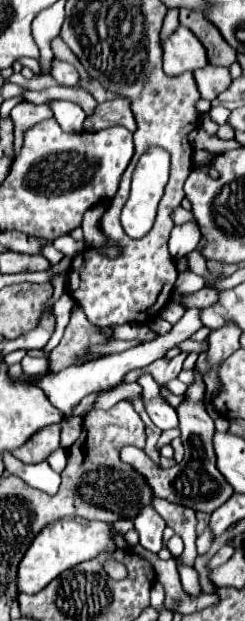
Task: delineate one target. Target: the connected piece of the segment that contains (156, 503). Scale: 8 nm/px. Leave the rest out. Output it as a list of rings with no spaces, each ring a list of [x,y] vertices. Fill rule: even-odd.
[[[153,498],[151,506],[157,510],[157,514],[165,520],[165,524],[169,528],[175,530],[175,534],[179,534],[185,542],[185,552],[183,552],[183,562],[193,566],[197,550],[195,550],[195,526],[197,526],[197,518],[195,512],[191,508],[179,506],[179,504],[171,504],[163,498]]]

